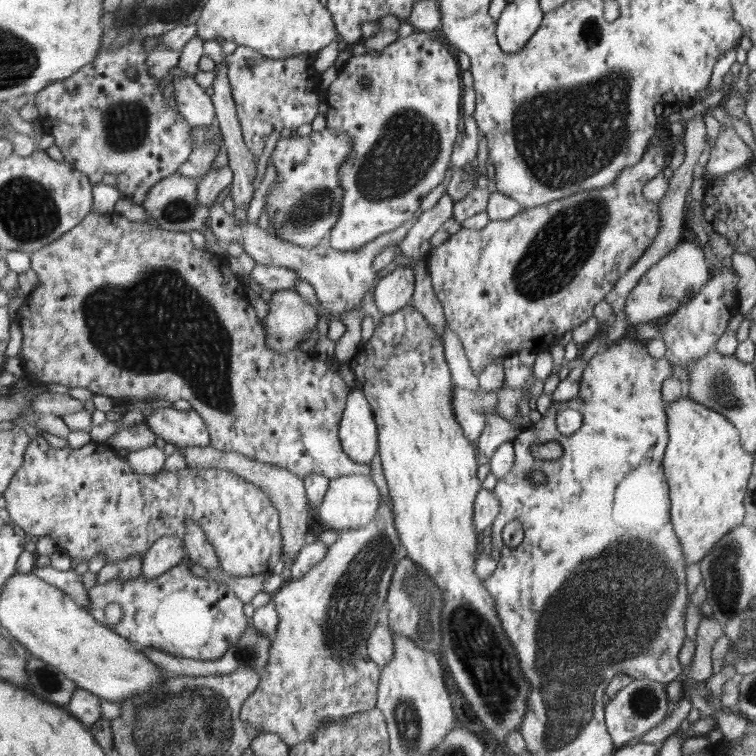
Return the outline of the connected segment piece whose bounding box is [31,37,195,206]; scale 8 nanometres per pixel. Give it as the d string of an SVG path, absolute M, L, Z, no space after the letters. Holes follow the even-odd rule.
M144 37L130 39L130 44L120 49L101 52L97 60L86 65L76 76L56 81L37 92L31 99L39 110L38 119L44 133L54 136L55 144L65 156L65 160L82 174L105 172L116 178L116 188L121 198L130 199L142 205L148 192L172 173L176 173L193 152L193 126L168 106L160 90L160 79L149 73L149 52L144 46ZM130 66L135 66L137 76L130 78Z

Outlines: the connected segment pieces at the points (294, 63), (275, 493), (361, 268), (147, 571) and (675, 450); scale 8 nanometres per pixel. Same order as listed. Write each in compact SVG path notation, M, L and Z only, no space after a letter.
M238 45L234 52L225 55L225 60L243 140L254 155L255 162L259 160L273 130L291 130L302 124L312 124L318 114L312 68L316 56L312 56L312 53L282 60L266 58L253 47Z
M211 445L178 447L178 452L184 454L188 467L198 467L202 469L215 469L221 467L233 471L234 474L241 474L242 478L250 482L257 483L259 487L273 500L274 504L281 511L282 538L285 538L286 558L285 566L280 574L286 582L291 580L290 567L294 565L296 555L300 554L300 549L306 541L306 533L310 530L308 501L305 492L304 480L296 473L288 469L260 461L255 461L236 451L219 451Z
M224 193L220 196L212 207L210 207L210 227L216 239L224 246L231 242L239 242L256 265L266 267L283 267L288 271L294 271L298 274L299 280L308 282L308 285L315 291L318 303L322 308L326 308L334 315L344 314L350 310L356 310L362 306L364 298L375 289L377 285L377 270L374 269L373 263L377 255L382 253L387 246L395 246L398 249L399 242L404 240L408 235L410 224L405 224L398 229L385 233L382 237L369 242L359 250L345 252L335 250L329 246L327 239L322 240L317 247L300 247L291 242L279 240L275 234L270 234L266 230L260 230L257 224L244 223L242 226L236 226L234 212L227 213L222 206Z
M166 535L142 556L142 574L149 579L160 577L186 558L183 540L178 535Z
M690 396L680 397L674 400L674 402L670 402L666 404L665 413L667 414L667 429L669 434L668 444L665 448L665 453L663 456L663 464L664 464L664 476L666 478L666 482L668 482L668 488L670 492L670 516L671 522L673 524L674 532L676 532L678 536L678 540L680 540L680 544L682 544L682 552L684 554L684 558L686 558L686 565L688 564L696 564L700 562L730 530L734 530L734 527L740 525L744 518L744 514L746 511L744 510L744 496L746 496L746 488L749 484L750 474L752 472L752 467L755 461L755 455L752 453L746 452L742 448L738 429L726 418L726 416L722 416L722 414L710 409L698 402L694 402Z

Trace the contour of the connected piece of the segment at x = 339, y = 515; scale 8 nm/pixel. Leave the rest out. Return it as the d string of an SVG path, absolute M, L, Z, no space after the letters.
M346 475L330 479L323 502L317 508L318 519L337 531L368 525L378 511L381 494L370 475Z

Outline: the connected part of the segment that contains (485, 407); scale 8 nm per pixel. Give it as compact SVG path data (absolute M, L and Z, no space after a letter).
M457 388L453 398L455 413L470 442L478 442L478 437L486 423L486 413L497 414L496 403L498 403L498 391L486 392L482 388L478 390Z

